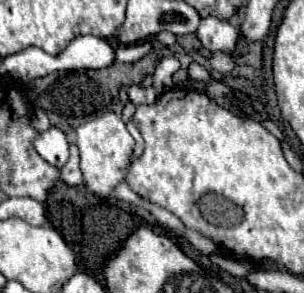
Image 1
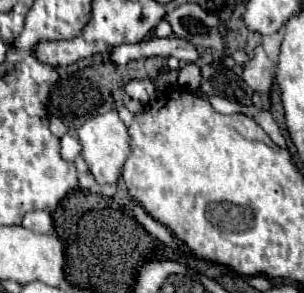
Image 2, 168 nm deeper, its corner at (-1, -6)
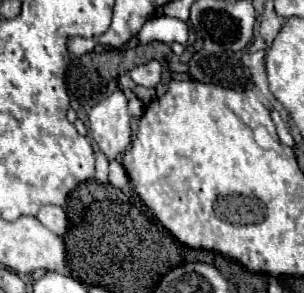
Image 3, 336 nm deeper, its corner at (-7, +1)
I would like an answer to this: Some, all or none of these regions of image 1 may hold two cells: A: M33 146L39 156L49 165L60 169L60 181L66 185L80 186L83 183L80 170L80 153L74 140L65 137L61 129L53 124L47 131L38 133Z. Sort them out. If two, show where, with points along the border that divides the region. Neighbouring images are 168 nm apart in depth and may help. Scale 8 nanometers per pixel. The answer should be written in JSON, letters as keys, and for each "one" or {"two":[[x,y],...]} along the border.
{"A":{"two":[[70,140],[67,143],[68,157],[60,169]]}}

